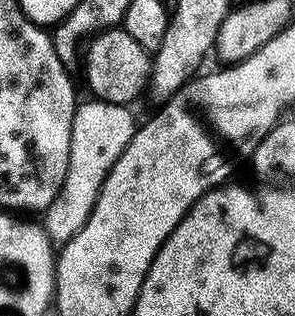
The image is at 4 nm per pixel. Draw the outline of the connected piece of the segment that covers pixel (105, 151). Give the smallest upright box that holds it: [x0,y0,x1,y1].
[43,100,138,247]

